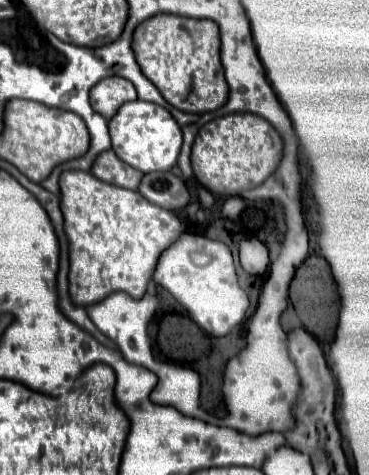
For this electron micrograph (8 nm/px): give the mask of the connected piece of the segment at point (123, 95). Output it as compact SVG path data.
M105 77L91 89L89 99L91 99L91 107L99 115L111 119L123 103L137 99L137 93L135 93L133 83L129 83L127 79Z

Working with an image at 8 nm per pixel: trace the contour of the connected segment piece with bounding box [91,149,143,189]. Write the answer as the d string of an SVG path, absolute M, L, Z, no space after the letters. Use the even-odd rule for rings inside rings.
M109 149L105 153L101 153L95 163L91 165L91 173L105 181L105 183L113 183L117 187L125 187L125 189L137 189L143 173L129 167L127 163L123 163L121 159L117 159L117 155Z

